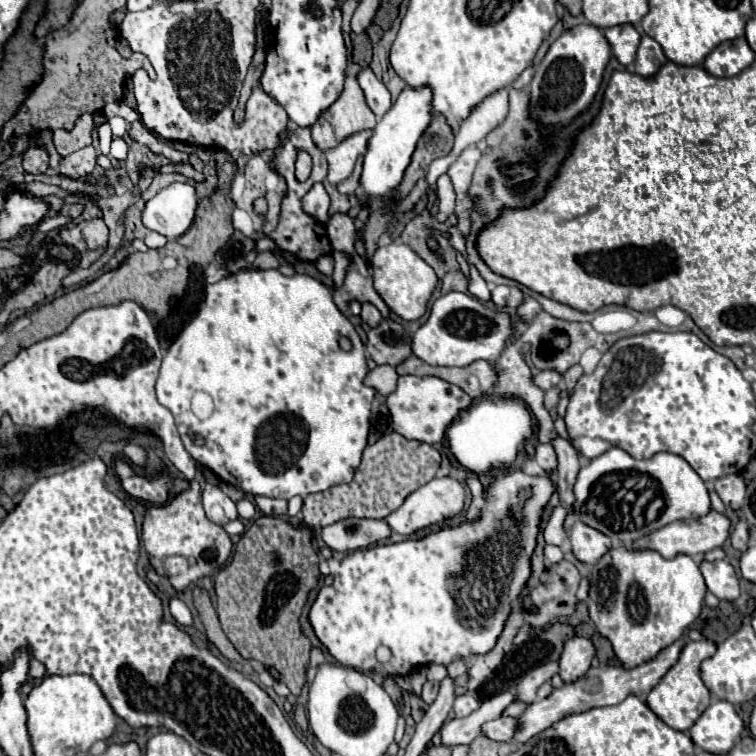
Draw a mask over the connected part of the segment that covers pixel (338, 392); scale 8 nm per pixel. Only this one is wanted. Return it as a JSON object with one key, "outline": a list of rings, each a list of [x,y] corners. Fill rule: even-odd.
{"outline":[[[248,268],[248,270],[242,270],[238,274],[230,274],[230,276],[222,278],[220,282],[206,286],[206,298],[204,298],[204,304],[202,304],[198,316],[180,332],[180,336],[174,340],[174,344],[168,348],[168,352],[162,360],[162,368],[160,368],[160,376],[158,376],[158,384],[156,384],[156,396],[158,396],[158,402],[172,412],[176,426],[178,426],[178,432],[180,432],[180,438],[182,438],[186,450],[192,454],[192,458],[198,464],[210,468],[224,482],[244,488],[246,494],[252,494],[252,496],[262,494],[268,498],[290,500],[292,496],[300,496],[300,494],[306,496],[312,492],[322,492],[322,490],[328,490],[330,486],[344,484],[344,482],[352,480],[352,476],[360,464],[362,450],[366,448],[366,442],[368,442],[370,408],[372,408],[372,400],[376,396],[376,390],[364,384],[364,378],[368,372],[370,370],[366,364],[366,348],[364,348],[360,336],[356,336],[352,322],[336,308],[336,304],[332,300],[332,292],[322,282],[318,282],[306,274],[284,276],[278,270]],[[342,336],[346,336],[352,342],[352,350],[346,352],[340,348],[338,340]],[[198,390],[212,396],[214,410],[208,418],[198,418],[190,408],[190,400]],[[196,436],[204,438],[202,446],[198,446],[194,442]]]}

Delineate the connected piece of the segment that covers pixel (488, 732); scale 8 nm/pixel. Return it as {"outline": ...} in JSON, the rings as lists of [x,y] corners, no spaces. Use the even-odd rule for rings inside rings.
{"outline":[[[500,716],[500,718],[484,724],[482,736],[490,738],[490,740],[496,740],[496,742],[508,742],[508,740],[512,740],[514,730],[516,730],[516,720]]]}

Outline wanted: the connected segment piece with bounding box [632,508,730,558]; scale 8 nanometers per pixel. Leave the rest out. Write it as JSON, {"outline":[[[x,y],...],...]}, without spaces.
{"outline":[[[714,508],[708,512],[708,516],[702,516],[698,520],[682,520],[682,522],[672,522],[670,528],[664,526],[632,544],[632,548],[650,548],[660,552],[664,558],[674,558],[676,554],[688,554],[688,556],[698,556],[706,554],[712,548],[718,548],[726,542],[730,534],[730,518],[724,512],[716,512]]]}

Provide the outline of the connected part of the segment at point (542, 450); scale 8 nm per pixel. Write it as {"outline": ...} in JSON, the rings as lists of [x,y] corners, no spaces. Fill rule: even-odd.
{"outline":[[[538,444],[534,458],[546,472],[556,470],[556,452],[554,452],[554,448],[550,444]]]}

